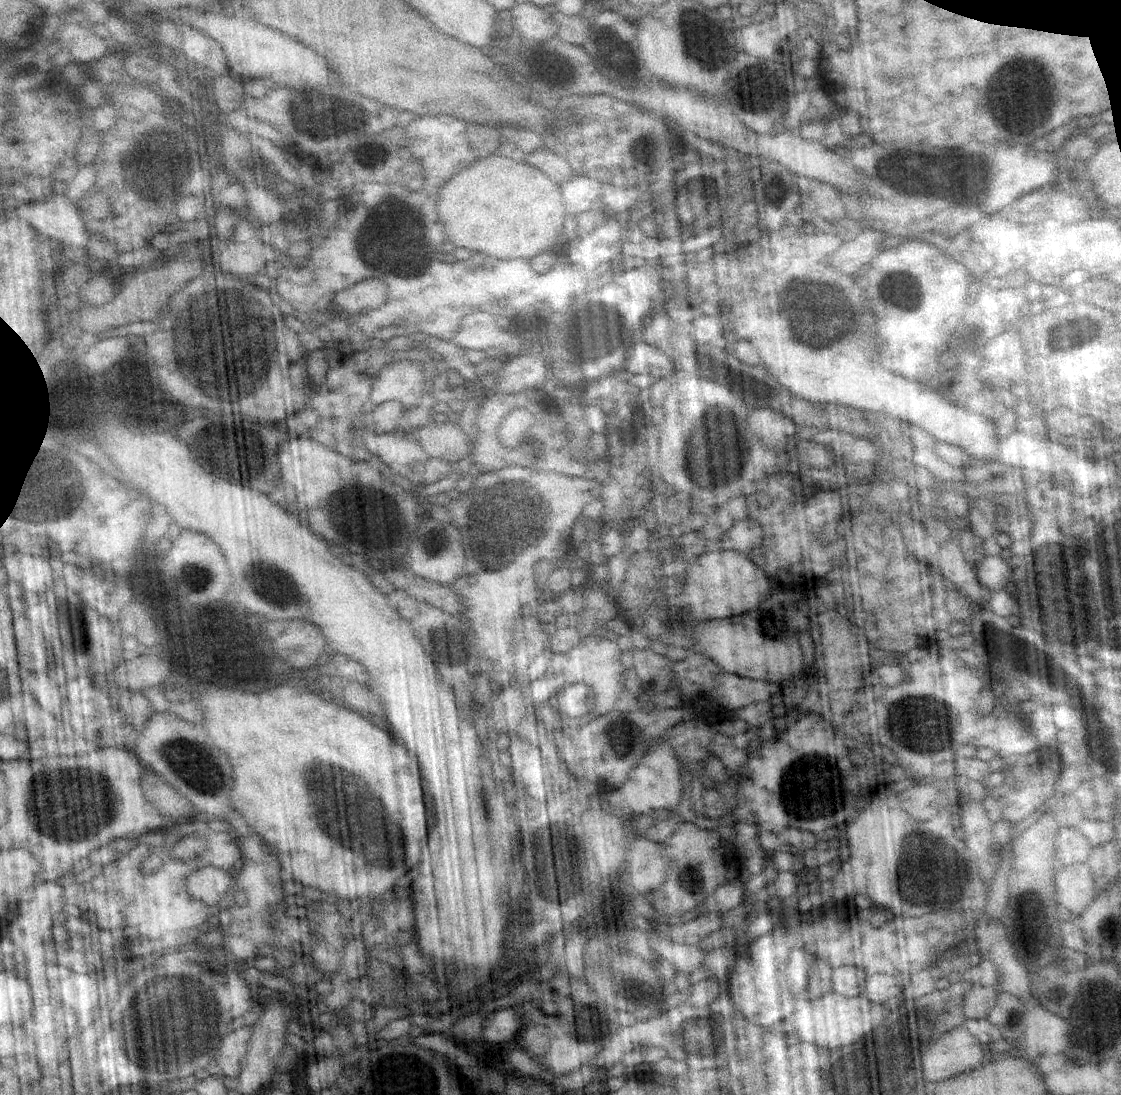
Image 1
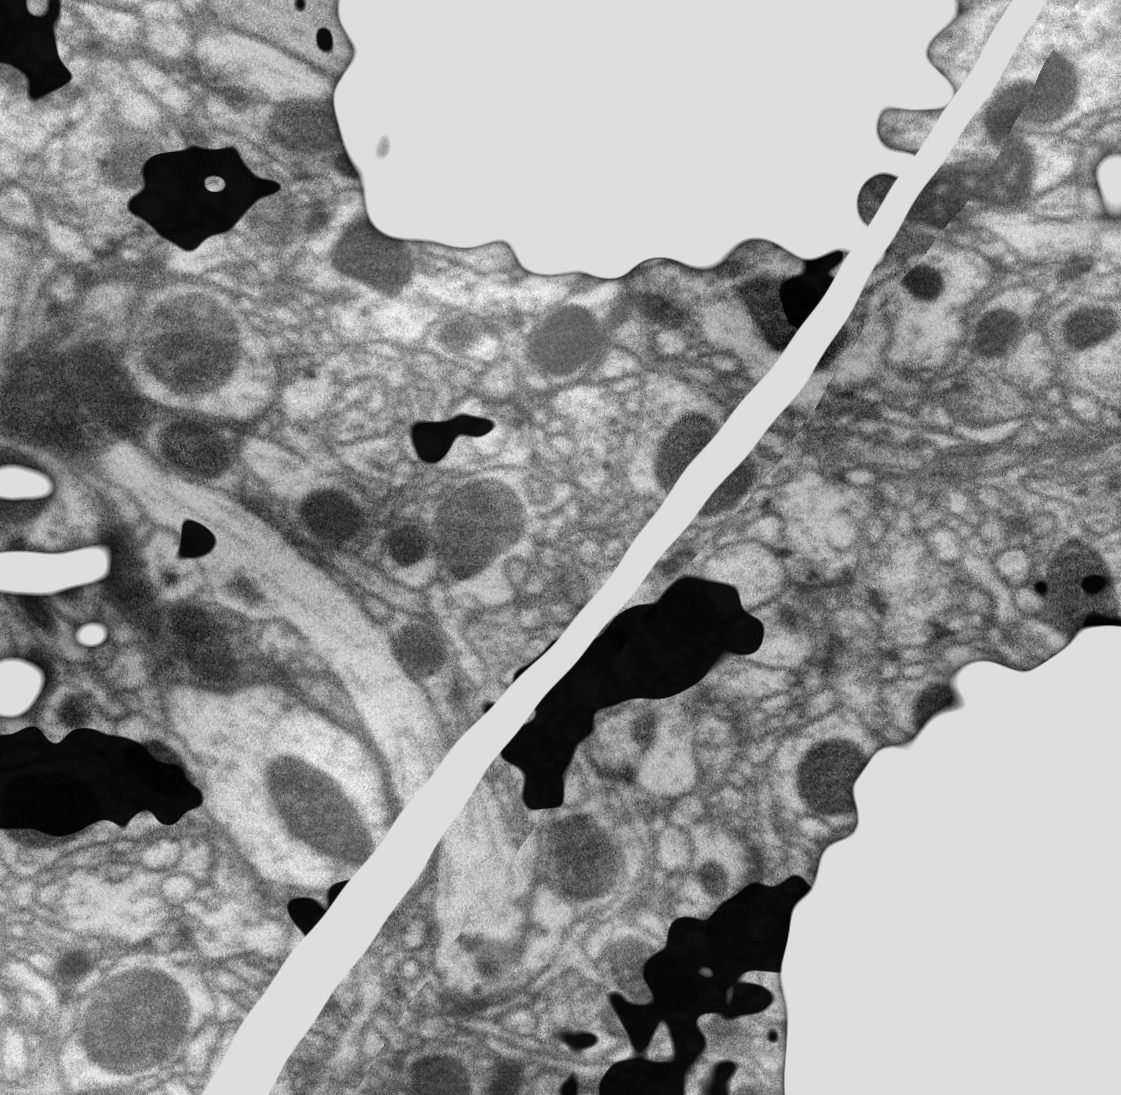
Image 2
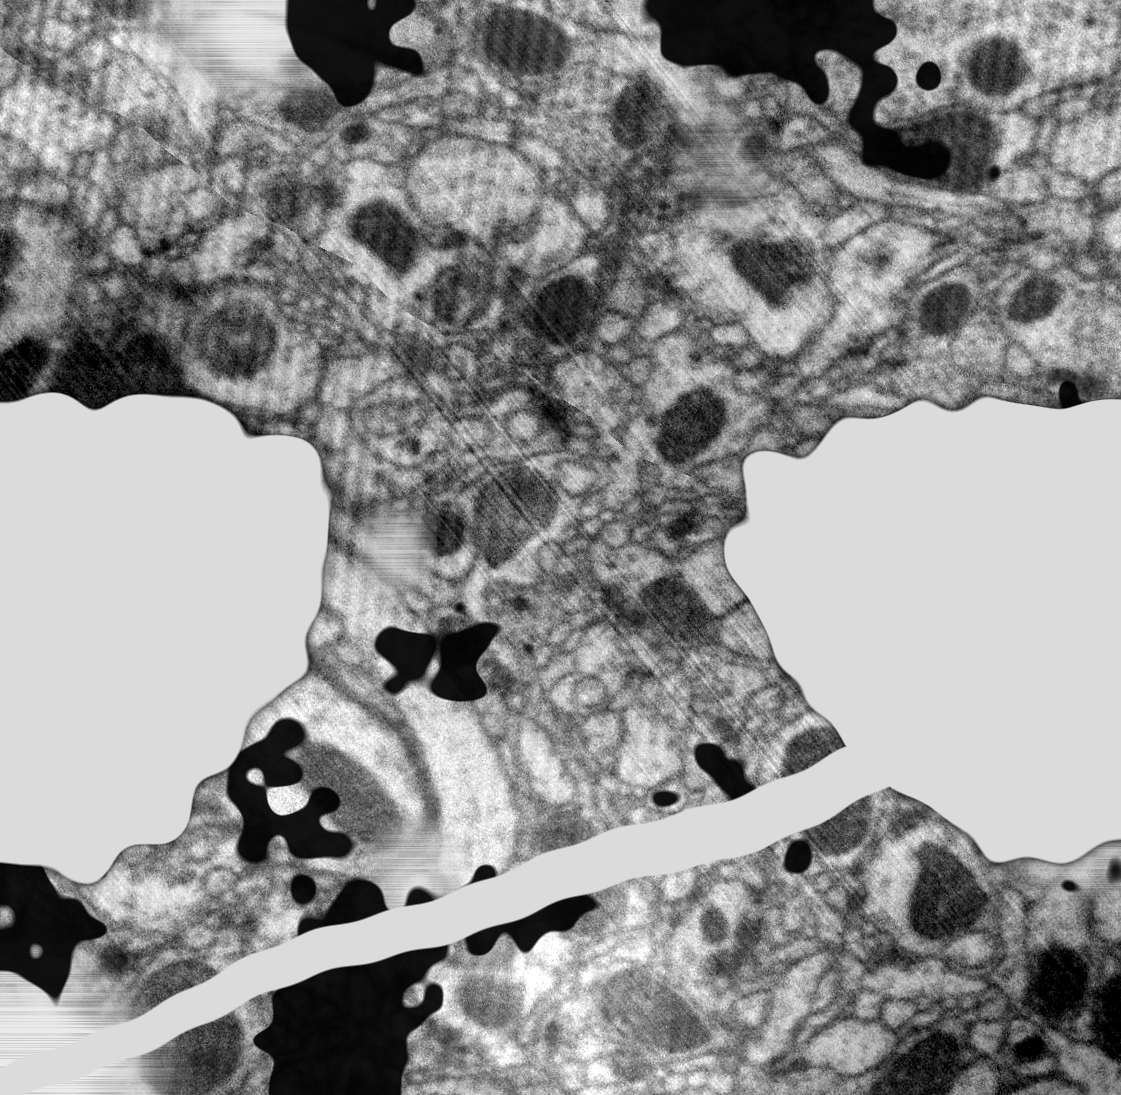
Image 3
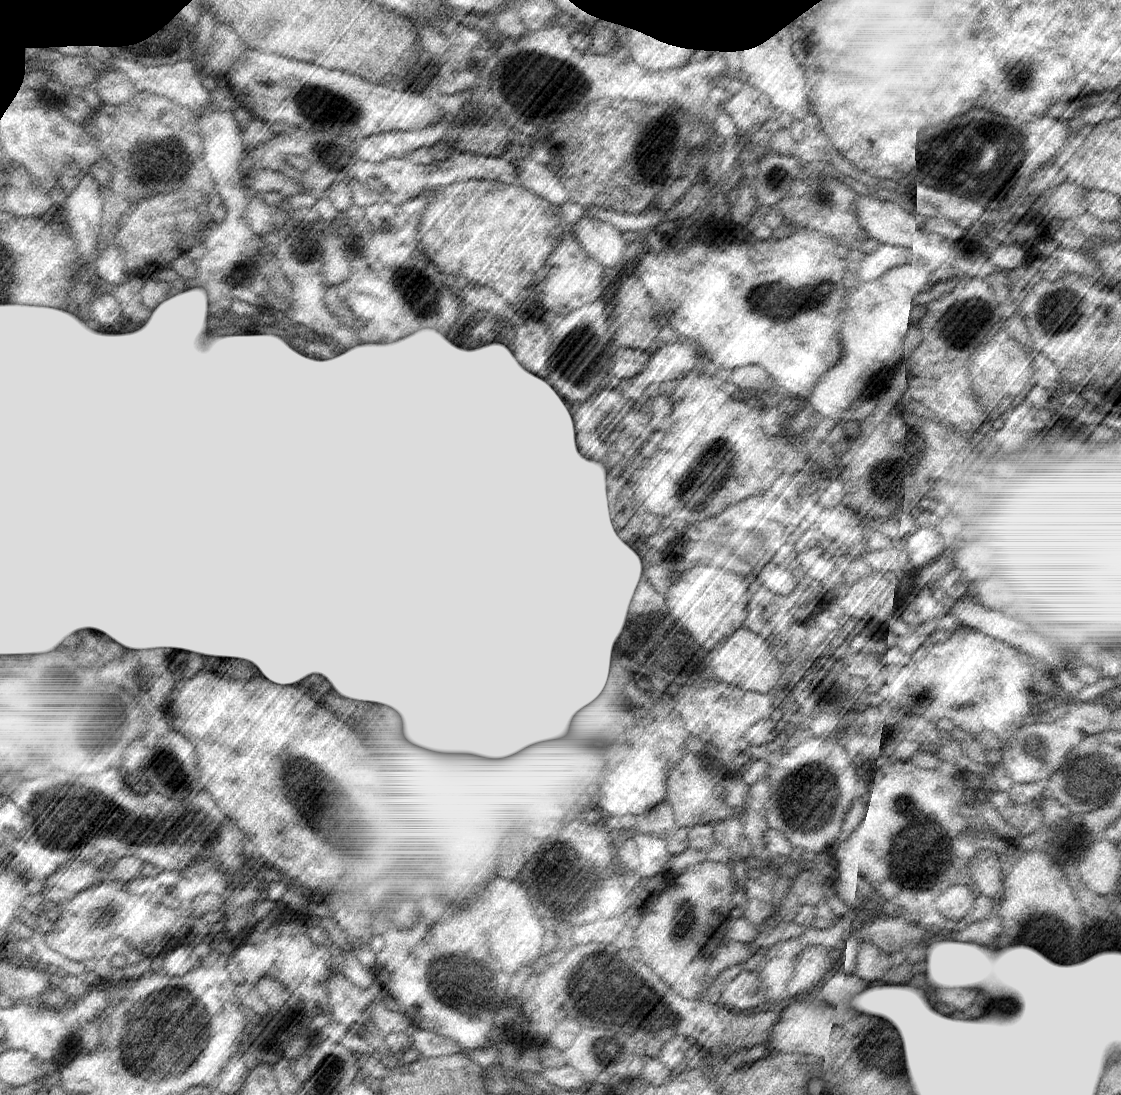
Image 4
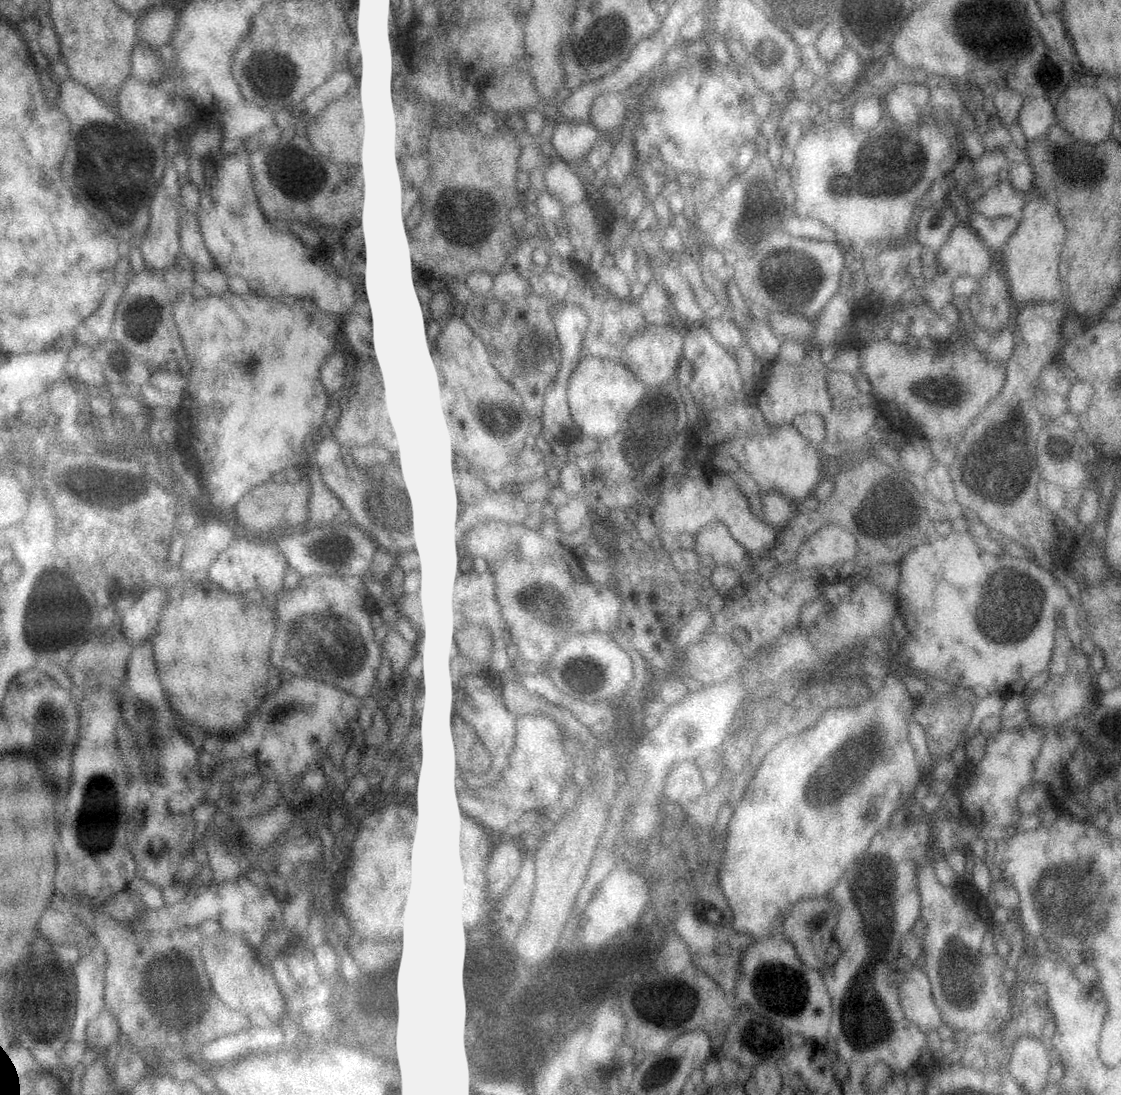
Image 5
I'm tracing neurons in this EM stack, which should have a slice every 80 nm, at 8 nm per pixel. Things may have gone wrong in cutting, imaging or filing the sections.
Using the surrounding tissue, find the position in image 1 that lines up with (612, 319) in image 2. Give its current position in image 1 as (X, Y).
(635, 312)

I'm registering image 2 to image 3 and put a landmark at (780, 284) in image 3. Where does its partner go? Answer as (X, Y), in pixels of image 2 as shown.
(779, 316)

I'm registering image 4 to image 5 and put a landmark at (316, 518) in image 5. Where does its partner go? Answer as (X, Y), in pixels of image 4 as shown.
(609, 346)

